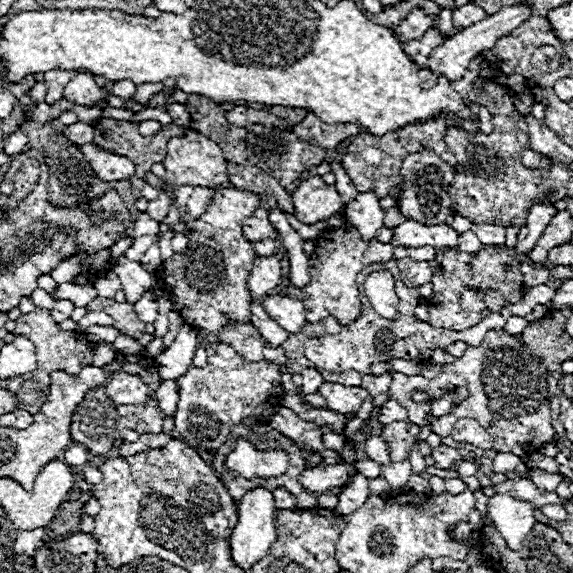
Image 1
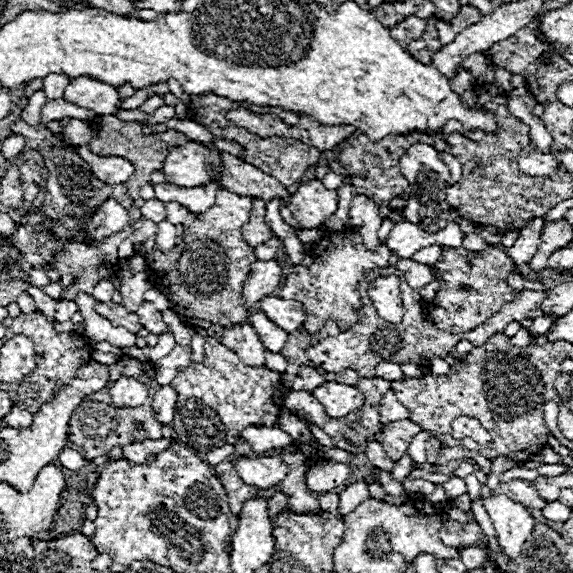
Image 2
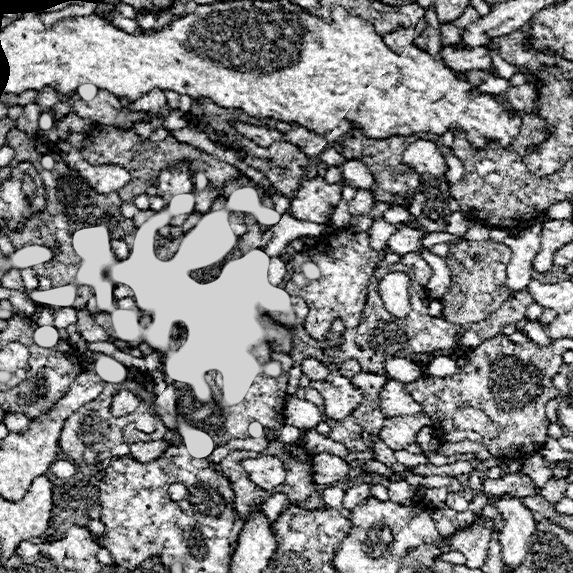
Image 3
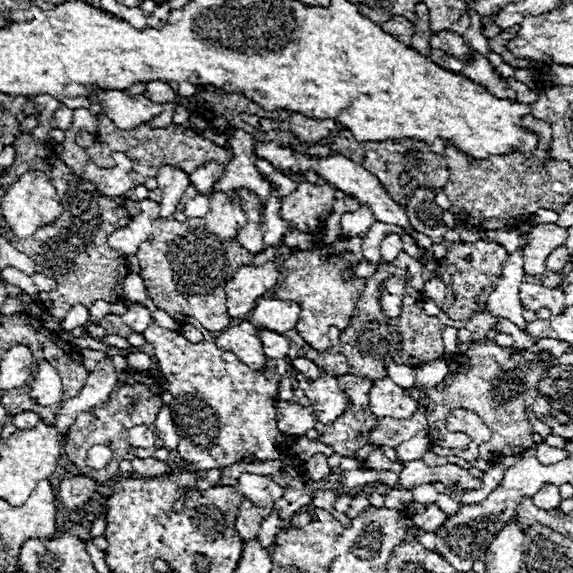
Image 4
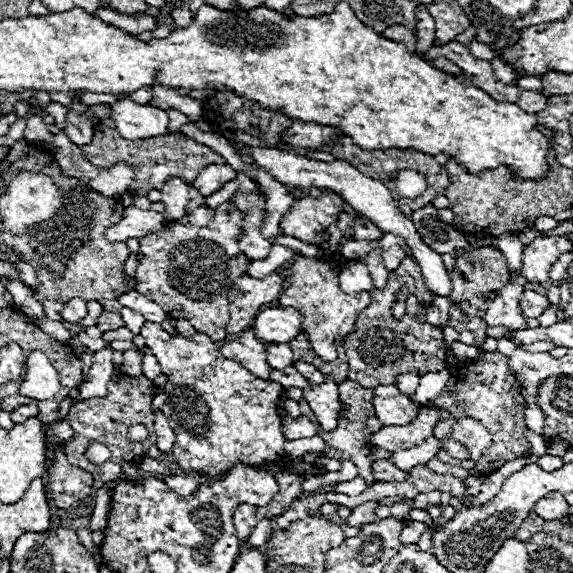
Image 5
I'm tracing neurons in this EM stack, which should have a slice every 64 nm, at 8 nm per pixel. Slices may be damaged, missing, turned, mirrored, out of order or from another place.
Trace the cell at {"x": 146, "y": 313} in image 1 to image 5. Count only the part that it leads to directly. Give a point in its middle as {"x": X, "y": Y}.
{"x": 222, "y": 416}

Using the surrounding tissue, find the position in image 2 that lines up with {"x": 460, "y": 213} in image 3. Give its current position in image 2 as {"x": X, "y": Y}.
{"x": 456, "y": 220}

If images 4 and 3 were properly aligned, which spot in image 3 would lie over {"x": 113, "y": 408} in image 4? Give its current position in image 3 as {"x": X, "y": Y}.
{"x": 105, "y": 409}

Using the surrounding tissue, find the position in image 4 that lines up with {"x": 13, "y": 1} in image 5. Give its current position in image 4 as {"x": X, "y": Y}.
{"x": 17, "y": 7}

